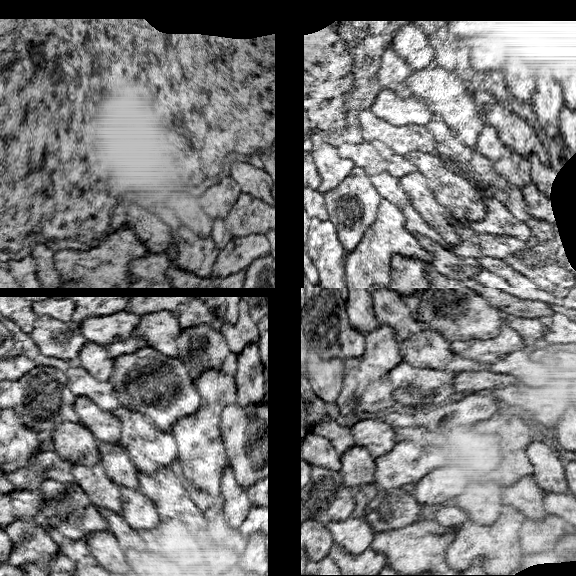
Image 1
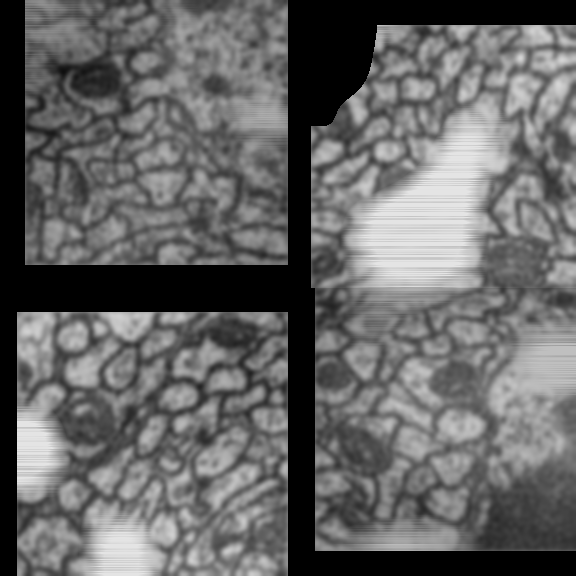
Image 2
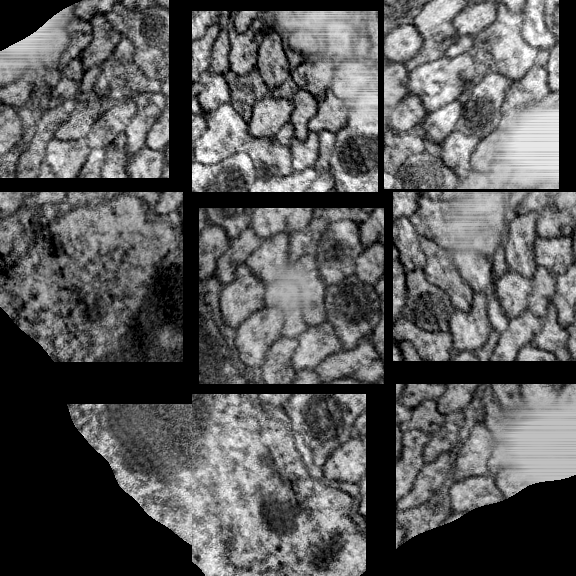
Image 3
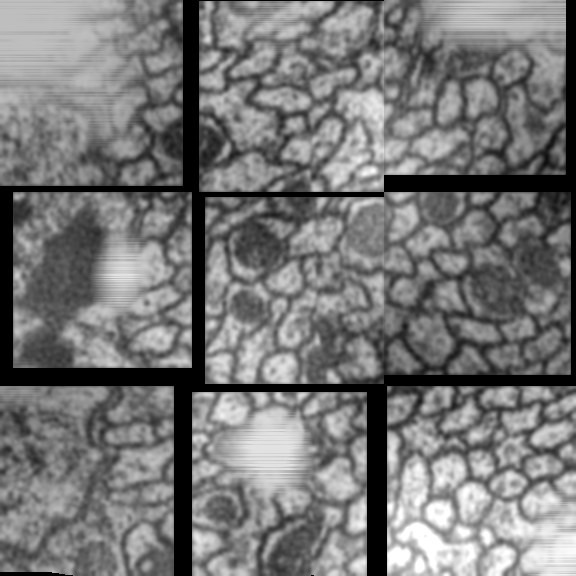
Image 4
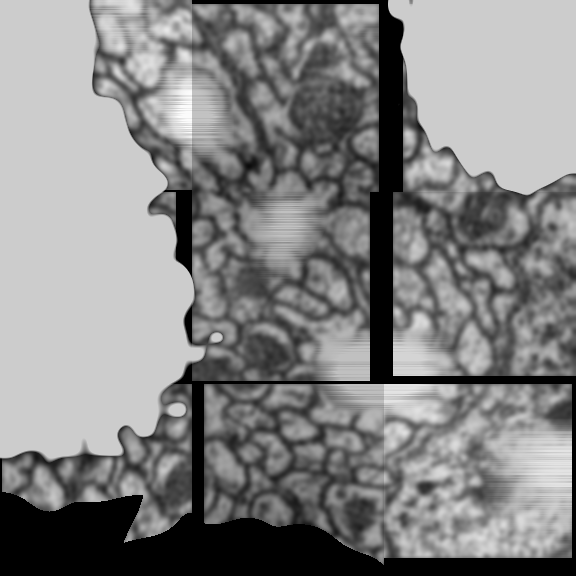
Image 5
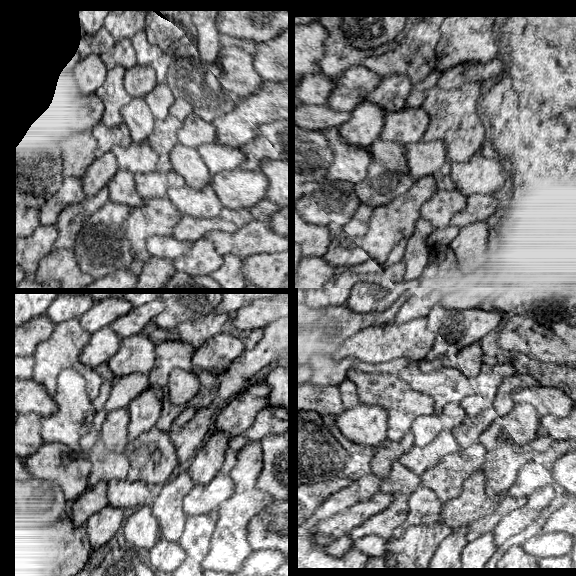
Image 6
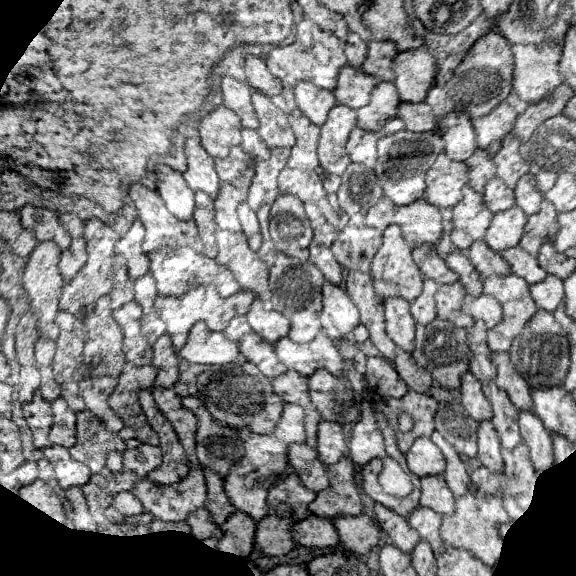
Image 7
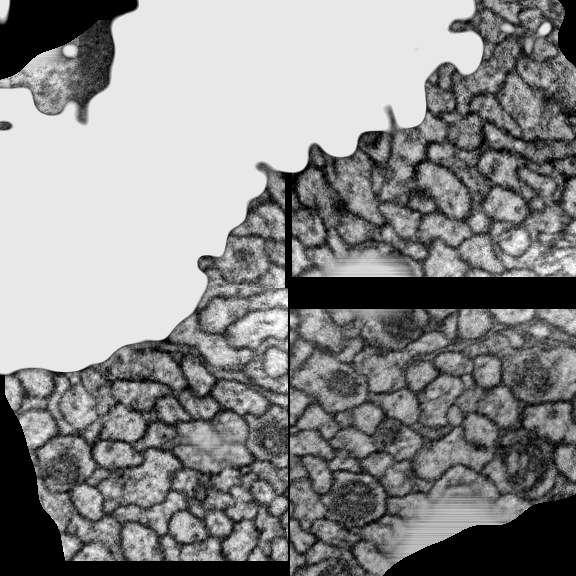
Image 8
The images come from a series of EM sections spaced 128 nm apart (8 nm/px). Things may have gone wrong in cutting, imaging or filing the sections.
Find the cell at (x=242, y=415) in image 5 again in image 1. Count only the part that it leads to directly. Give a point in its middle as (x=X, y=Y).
(x=93, y=357)

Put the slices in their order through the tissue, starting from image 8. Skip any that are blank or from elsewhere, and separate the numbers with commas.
8, 3, 2, 4, 1, 7, 6, 5

